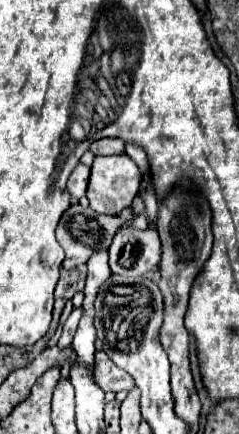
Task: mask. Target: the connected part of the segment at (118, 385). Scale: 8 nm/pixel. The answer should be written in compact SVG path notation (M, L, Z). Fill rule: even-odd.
M97 352L95 354L95 362L93 362L93 380L99 388L103 388L103 392L129 392L135 382L133 378L119 368L115 362L111 362L111 358L107 358L105 352Z

